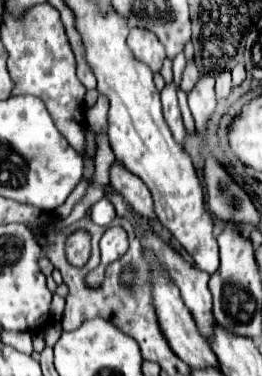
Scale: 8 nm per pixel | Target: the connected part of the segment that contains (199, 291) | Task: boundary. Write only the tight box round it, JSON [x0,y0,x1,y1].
[144,225,214,345]

